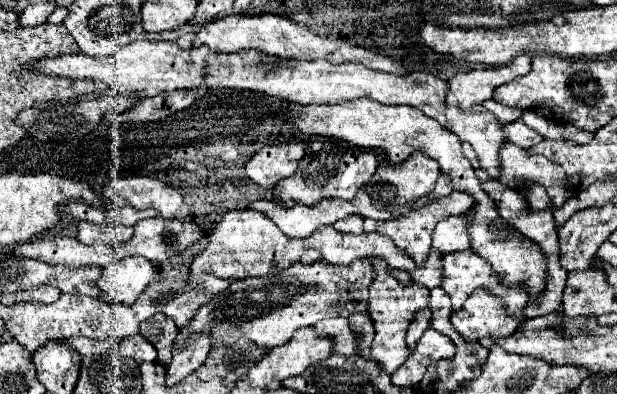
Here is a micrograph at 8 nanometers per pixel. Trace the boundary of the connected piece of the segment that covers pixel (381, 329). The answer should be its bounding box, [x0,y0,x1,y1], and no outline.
[367,256,429,374]

